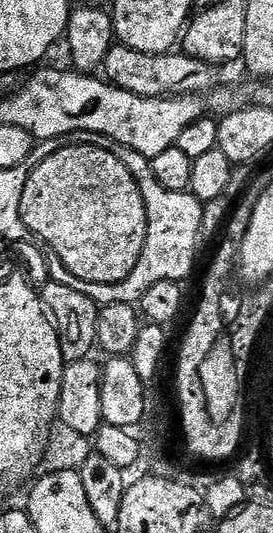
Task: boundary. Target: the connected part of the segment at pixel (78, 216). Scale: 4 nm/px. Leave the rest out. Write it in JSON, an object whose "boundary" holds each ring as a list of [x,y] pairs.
{"boundary":[[[76,143],[49,154],[28,177],[26,174],[19,210],[28,234],[40,237],[85,283],[120,285],[141,259],[147,238],[143,196],[125,163],[101,147]]]}

